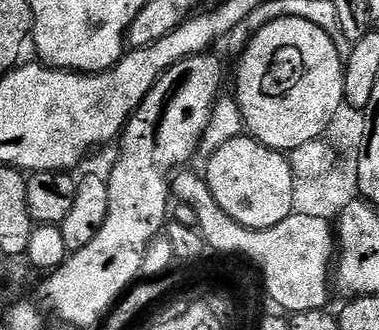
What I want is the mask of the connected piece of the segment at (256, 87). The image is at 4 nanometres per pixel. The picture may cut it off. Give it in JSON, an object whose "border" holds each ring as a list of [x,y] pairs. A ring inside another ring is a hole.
{"border":[[[284,17],[280,20],[273,21],[272,24],[265,25],[260,32],[256,33],[251,41],[249,41],[243,55],[238,56],[239,72],[235,75],[235,88],[233,94],[239,108],[243,114],[243,126],[249,132],[251,138],[259,143],[263,143],[266,147],[271,147],[275,151],[290,153],[297,150],[301,145],[305,145],[305,141],[313,141],[314,139],[323,139],[327,133],[329,121],[333,121],[333,113],[337,113],[337,109],[341,109],[345,105],[343,97],[343,73],[345,64],[338,57],[337,46],[328,33],[324,29],[318,28],[310,21],[302,20],[301,17]]]}

